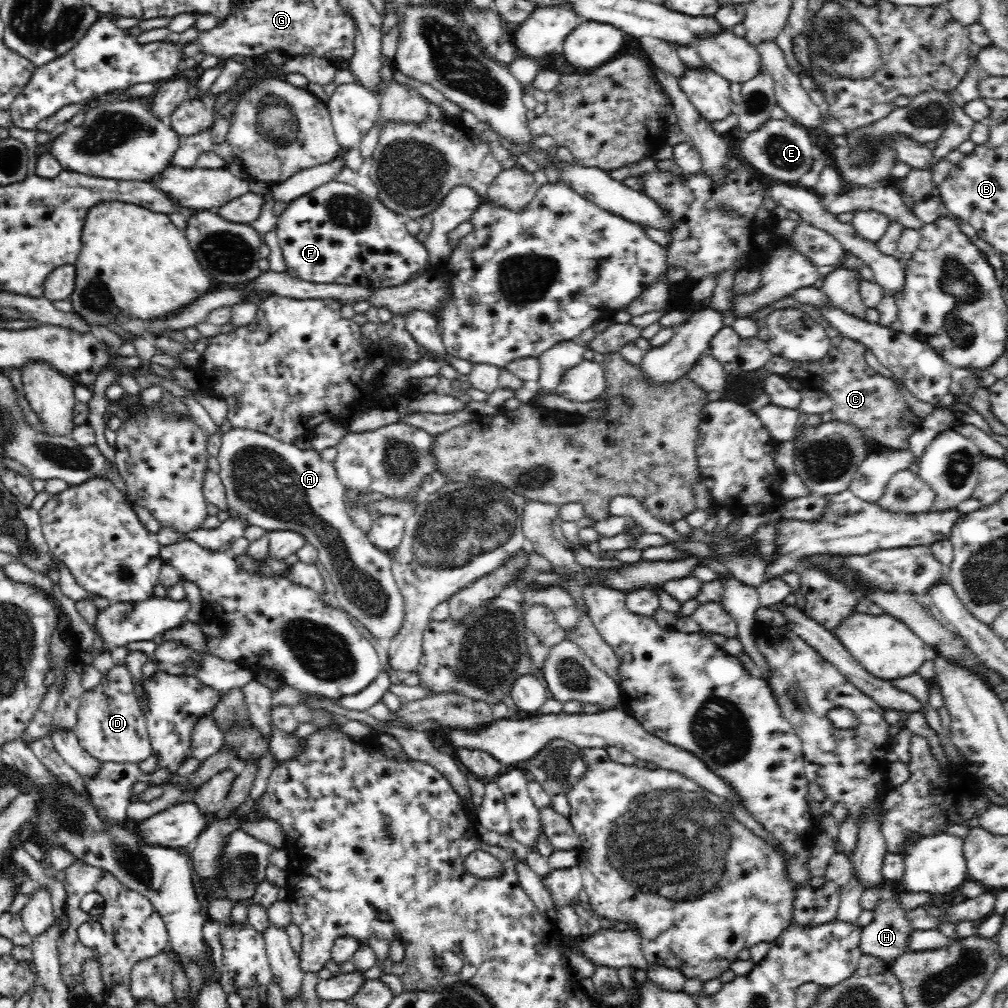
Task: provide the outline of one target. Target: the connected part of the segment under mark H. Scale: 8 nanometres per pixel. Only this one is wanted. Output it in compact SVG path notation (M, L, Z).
M898 897L882 898L873 909L873 919L861 928L861 946L863 954L881 958L893 963L898 956L908 952L908 938L912 926L906 919L909 910L900 905Z

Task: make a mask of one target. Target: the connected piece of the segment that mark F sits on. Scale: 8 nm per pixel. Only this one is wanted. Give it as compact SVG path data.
M332 180L306 196L281 206L276 236L288 266L288 275L316 284L352 284L370 289L400 286L431 262L427 248L405 227L405 220L386 208L377 198L370 198L350 184Z

